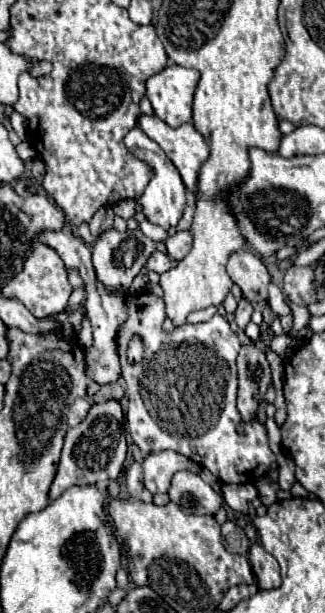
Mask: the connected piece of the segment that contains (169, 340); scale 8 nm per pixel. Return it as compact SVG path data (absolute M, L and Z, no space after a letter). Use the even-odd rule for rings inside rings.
M151 292L135 294L125 300L129 318L119 330L119 356L121 356L121 374L127 382L127 426L133 442L141 448L143 454L175 450L199 466L207 468L213 476L221 478L225 484L253 482L267 474L271 462L275 462L275 454L267 446L267 432L255 420L247 426L247 434L237 432L239 412L235 408L237 398L237 368L235 358L241 348L237 334L231 330L229 322L215 314L209 322L201 324L185 324L183 328L173 328L173 332L163 330L165 320L165 304ZM133 336L141 336L145 356L139 364L127 362L127 348Z

